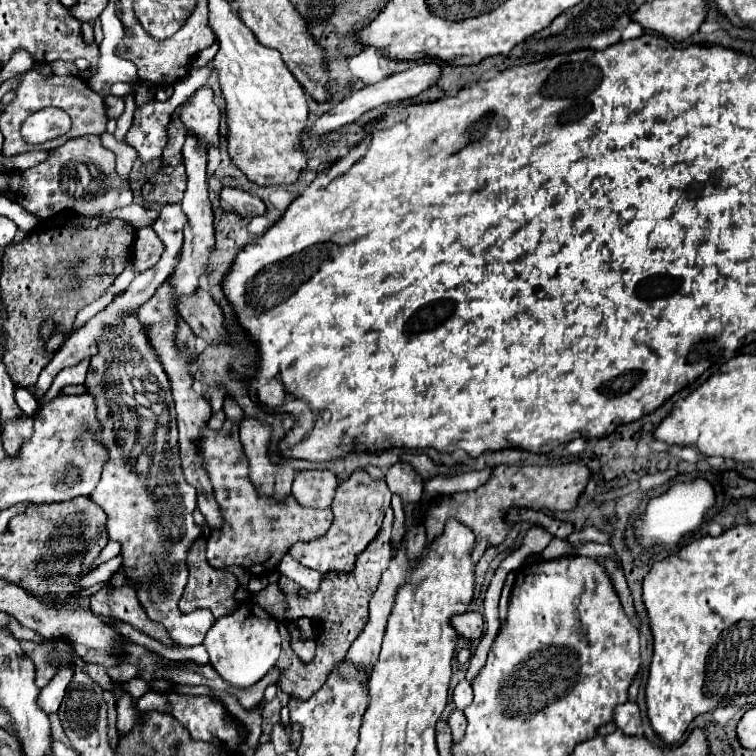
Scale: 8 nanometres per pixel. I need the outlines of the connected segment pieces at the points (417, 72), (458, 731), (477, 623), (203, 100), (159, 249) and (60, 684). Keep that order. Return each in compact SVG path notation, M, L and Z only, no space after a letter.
M427 61L427 63L419 63L407 71L401 71L401 73L395 73L379 83L373 83L373 85L367 85L363 87L361 91L355 91L351 93L347 99L335 103L327 113L323 113L317 123L313 125L311 129L311 135L321 135L321 133L327 133L327 131L333 131L333 129L339 129L343 125L351 125L355 123L363 113L379 107L379 105L387 105L387 103L397 103L397 101L403 101L403 99L413 99L417 97L419 93L423 93L425 89L429 89L431 85L439 83L441 79L441 67L433 61Z
M453 711L451 717L449 717L449 727L451 727L451 733L453 733L453 743L461 741L463 739L463 729L465 729L465 717L463 717L463 711Z
M471 611L471 613L463 613L463 615L455 615L451 619L451 623L461 637L467 637L467 639L481 639L483 637L485 621L483 621L483 615L479 615L479 613Z
M203 85L181 105L181 121L187 133L195 133L195 139L203 149L219 147L219 121L221 111L213 101L213 89Z
M151 227L139 229L135 245L133 245L133 265L135 265L135 269L145 271L145 269L155 267L161 253L163 253L163 243L155 235L155 231Z
M63 669L59 671L49 685L45 685L37 697L37 705L45 711L45 713L57 713L59 705L61 705L61 699L65 695L65 687L69 685L71 681L71 671L69 669Z

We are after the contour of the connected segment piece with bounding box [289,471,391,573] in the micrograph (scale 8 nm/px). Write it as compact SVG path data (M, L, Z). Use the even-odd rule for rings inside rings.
M355 471L349 479L341 481L337 487L331 511L335 515L331 529L315 539L315 541L297 541L297 545L291 545L289 555L297 559L299 563L319 571L319 573L329 573L329 571L343 571L351 573L355 569L355 557L377 537L385 509L391 505L391 491L383 479L371 479L365 471Z

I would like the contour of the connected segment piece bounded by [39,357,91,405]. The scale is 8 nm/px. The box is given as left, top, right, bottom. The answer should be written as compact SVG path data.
M85 357L79 365L73 365L73 367L67 367L67 369L63 369L63 371L59 371L57 377L55 377L55 385L51 387L51 391L47 391L47 397L43 397L43 401L41 401L39 405L49 403L49 401L51 401L53 397L57 397L59 391L61 391L63 387L67 387L67 385L81 385L81 383L85 383L87 369L89 369L89 361L91 361L91 357Z

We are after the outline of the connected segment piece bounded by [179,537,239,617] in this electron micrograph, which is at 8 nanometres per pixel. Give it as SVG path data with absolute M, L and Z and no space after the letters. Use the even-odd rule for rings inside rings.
M199 537L191 549L187 551L187 567L189 567L189 581L187 581L187 587L183 591L183 597L179 601L179 609L183 609L183 613L189 613L189 611L195 611L195 609L209 609L215 617L221 617L223 613L231 613L235 611L235 599L233 599L233 593L239 585L237 577L229 571L219 571L219 569L213 569L209 563L207 563L207 557L205 557L205 537Z

